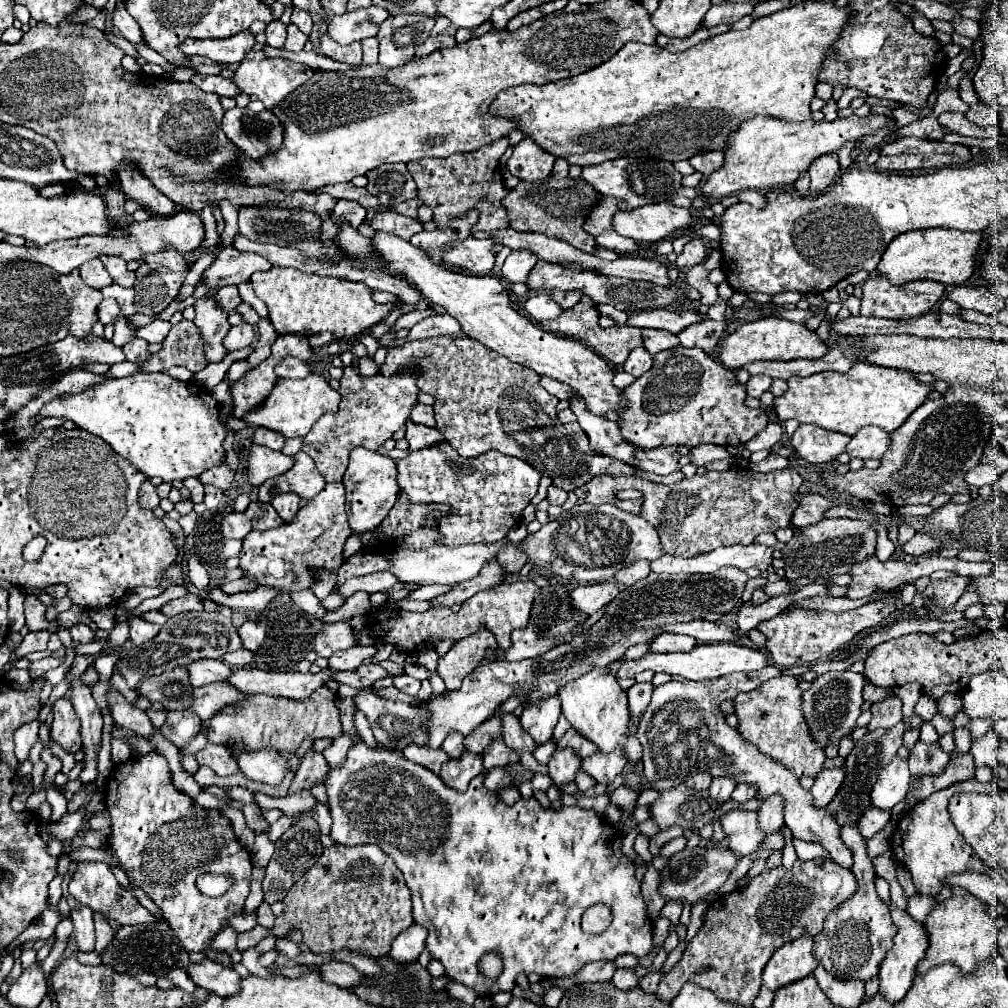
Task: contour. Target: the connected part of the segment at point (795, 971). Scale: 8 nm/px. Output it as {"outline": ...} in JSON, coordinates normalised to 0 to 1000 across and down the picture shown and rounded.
{"outline":[[[798,927],[786,935],[776,937],[766,946],[756,964],[758,978],[762,978],[768,984],[774,978],[804,968],[812,960],[812,952],[806,948],[806,935],[808,931]]]}

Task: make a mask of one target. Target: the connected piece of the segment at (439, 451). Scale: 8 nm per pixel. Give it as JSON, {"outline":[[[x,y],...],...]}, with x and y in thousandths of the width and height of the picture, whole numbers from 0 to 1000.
{"outline":[[[435,438],[431,442],[407,448],[403,454],[393,456],[393,464],[395,464],[395,474],[393,474],[395,482],[399,488],[403,488],[409,500],[442,500],[446,504],[444,508],[431,508],[433,522],[438,530],[440,542],[462,542],[474,538],[488,540],[498,536],[504,530],[504,526],[516,516],[518,506],[532,492],[536,480],[536,470],[516,454],[502,452],[492,446],[480,448],[472,454],[458,454],[442,438]]]}

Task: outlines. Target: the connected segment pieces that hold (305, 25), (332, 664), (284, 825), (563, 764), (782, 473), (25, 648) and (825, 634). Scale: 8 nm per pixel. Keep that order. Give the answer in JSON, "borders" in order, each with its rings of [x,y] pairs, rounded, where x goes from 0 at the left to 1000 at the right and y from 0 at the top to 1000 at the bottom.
{"borders":[[[[292,8],[292,12],[290,12],[290,24],[294,24],[304,34],[310,32],[310,18],[308,18],[308,14],[304,10]]],[[[349,641],[349,645],[339,645],[333,647],[325,653],[325,663],[329,665],[351,665],[353,661],[357,661],[363,653],[369,653],[373,649],[373,641]]],[[[278,810],[270,819],[268,819],[268,833],[274,835],[286,821],[288,821],[288,815],[296,812],[296,810]]],[[[552,744],[544,756],[546,772],[556,782],[562,776],[569,776],[569,768],[573,766],[577,754],[567,744]]],[[[724,464],[720,468],[700,468],[688,470],[687,474],[679,474],[671,480],[649,480],[641,474],[617,474],[615,484],[633,484],[639,488],[639,506],[637,514],[641,514],[647,522],[651,522],[655,530],[655,538],[659,548],[667,552],[690,552],[714,542],[724,540],[746,540],[748,534],[756,528],[770,528],[774,524],[784,524],[786,508],[790,504],[788,490],[796,482],[796,472],[790,464],[768,466],[762,470],[744,468],[740,464]]],[[[42,625],[42,627],[30,627],[30,629],[24,633],[24,637],[20,639],[20,643],[16,645],[18,653],[22,653],[22,651],[24,651],[24,649],[28,649],[28,647],[46,645],[46,639],[48,639],[50,631],[52,631],[52,629],[50,629],[48,625]]],[[[889,593],[865,597],[859,601],[853,601],[849,605],[841,607],[813,607],[813,605],[776,605],[772,611],[754,617],[752,627],[760,631],[760,643],[766,651],[766,657],[774,663],[784,663],[784,661],[804,661],[806,657],[815,657],[821,655],[825,649],[833,647],[843,639],[853,627],[861,623],[873,623],[879,613],[889,605]]]]}

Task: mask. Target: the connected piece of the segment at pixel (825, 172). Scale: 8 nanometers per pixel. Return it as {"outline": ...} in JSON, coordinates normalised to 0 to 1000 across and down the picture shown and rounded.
{"outline":[[[817,153],[817,155],[810,157],[802,167],[802,173],[806,179],[804,188],[806,190],[817,190],[829,179],[831,169],[833,169],[833,163],[831,163],[829,153]]]}

